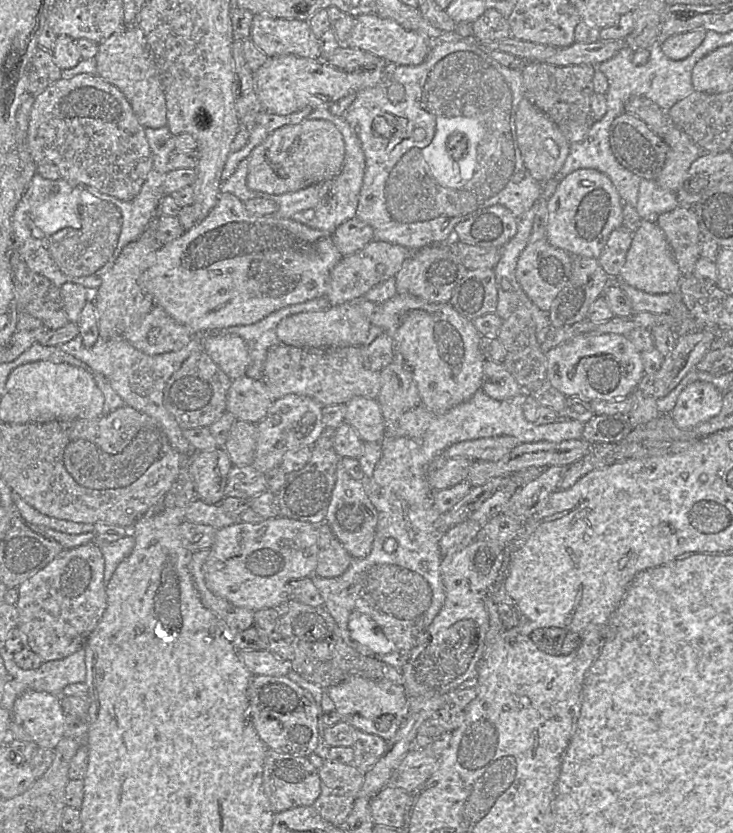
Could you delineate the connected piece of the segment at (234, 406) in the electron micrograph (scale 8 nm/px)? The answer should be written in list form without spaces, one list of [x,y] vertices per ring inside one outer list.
[[[244,375],[231,382],[227,392],[226,412],[233,414],[237,420],[256,424],[266,416],[274,401],[262,379],[252,379]]]

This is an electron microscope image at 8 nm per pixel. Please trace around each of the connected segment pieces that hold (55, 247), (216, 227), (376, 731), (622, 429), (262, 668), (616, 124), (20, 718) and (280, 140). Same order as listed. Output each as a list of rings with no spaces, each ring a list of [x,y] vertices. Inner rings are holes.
[[[167,126],[157,129],[145,128],[145,135],[152,153],[153,165],[140,192],[130,201],[119,200],[91,186],[72,185],[62,178],[49,180],[43,178],[38,172],[33,175],[11,219],[14,247],[32,272],[48,278],[58,288],[67,282],[82,285],[90,291],[99,288],[105,274],[122,249],[137,240],[146,230],[149,222],[158,216],[157,207],[164,195],[163,181],[170,170],[169,159],[176,151],[175,135]]]
[[[221,192],[217,203],[201,223],[185,231],[176,240],[162,245],[158,249],[154,264],[142,273],[139,279],[139,285],[143,291],[153,298],[153,306],[162,307],[170,317],[188,327],[194,335],[203,335],[210,333],[210,331],[218,331],[232,326],[251,325],[286,306],[325,297],[330,272],[342,257],[333,242],[332,232],[314,229],[295,220],[276,215],[251,213],[246,209],[244,202],[235,195],[228,192]]]
[[[350,676],[325,690],[343,722],[365,733],[377,735],[384,741],[390,741],[396,735],[409,713],[409,698],[404,686],[388,680]]]
[[[628,414],[596,415],[584,424],[583,439],[591,443],[618,443],[632,430]]]
[[[269,650],[238,651],[240,660],[253,675],[285,676],[292,662],[278,658]]]
[[[620,114],[610,125],[609,140],[615,158],[624,168],[642,179],[657,179],[670,147],[660,136],[650,130],[644,121],[634,115]]]
[[[25,691],[15,700],[11,714],[40,748],[54,749],[63,738],[64,711],[60,696]]]
[[[307,118],[273,131],[253,148],[247,160],[250,189],[268,194],[293,192],[339,175],[345,160],[345,143],[332,122]]]

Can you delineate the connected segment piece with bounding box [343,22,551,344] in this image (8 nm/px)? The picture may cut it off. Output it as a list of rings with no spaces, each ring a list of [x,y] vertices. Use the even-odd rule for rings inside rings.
[[[459,22],[453,35],[434,41],[425,61],[417,66],[385,65],[387,83],[400,83],[405,89],[401,102],[393,103],[387,96],[386,85],[378,85],[360,90],[346,112],[345,120],[360,140],[365,155],[365,174],[360,191],[356,217],[373,229],[374,240],[403,246],[410,251],[419,250],[434,244],[446,244],[454,240],[454,228],[463,220],[473,216],[477,210],[493,205],[508,208],[518,219],[515,236],[502,248],[499,262],[493,268],[498,290],[498,303],[495,313],[504,321],[517,308],[525,308],[531,315],[540,344],[551,328],[548,312],[541,311],[524,293],[516,279],[518,259],[526,247],[532,232],[534,217],[539,211],[538,199],[542,184],[534,179],[525,167],[516,138],[515,120],[518,104],[524,97],[522,72],[518,68],[508,68],[494,60],[473,37],[472,23]],[[462,116],[478,119],[485,127],[485,134],[477,147],[476,167],[469,171],[469,179],[464,179],[456,163],[457,154],[449,141],[437,137],[433,151],[423,155],[422,149],[428,146],[436,131],[437,117]],[[382,119],[390,126],[392,136],[384,138],[375,132],[375,121]],[[424,129],[426,136],[422,141],[414,139],[414,131]]]

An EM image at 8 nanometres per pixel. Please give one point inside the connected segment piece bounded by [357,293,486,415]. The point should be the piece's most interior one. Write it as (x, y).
(440, 347)

